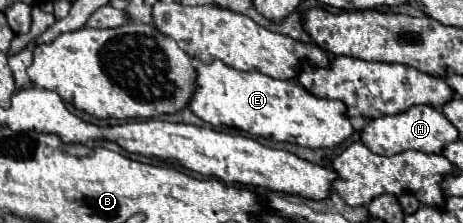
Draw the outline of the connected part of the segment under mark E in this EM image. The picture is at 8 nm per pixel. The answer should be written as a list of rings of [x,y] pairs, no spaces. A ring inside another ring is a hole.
[[[222,60],[196,68],[196,88],[188,108],[212,126],[238,128],[272,142],[292,142],[308,148],[336,148],[352,134],[342,102],[316,98],[296,80],[276,80],[256,70],[240,72]]]

